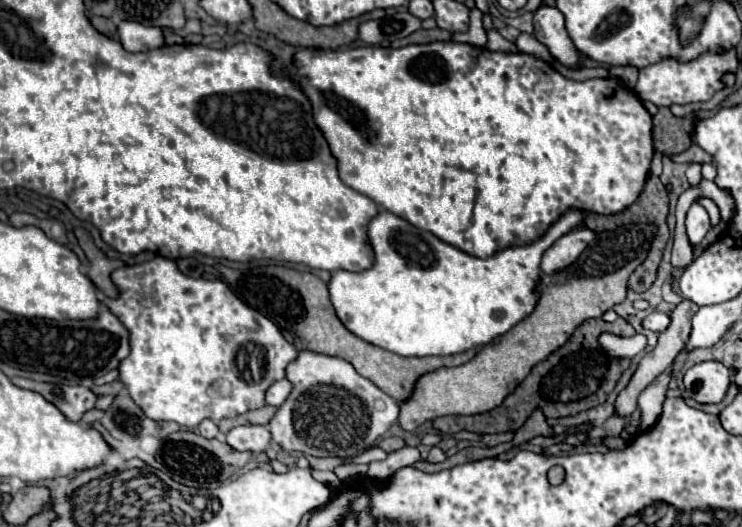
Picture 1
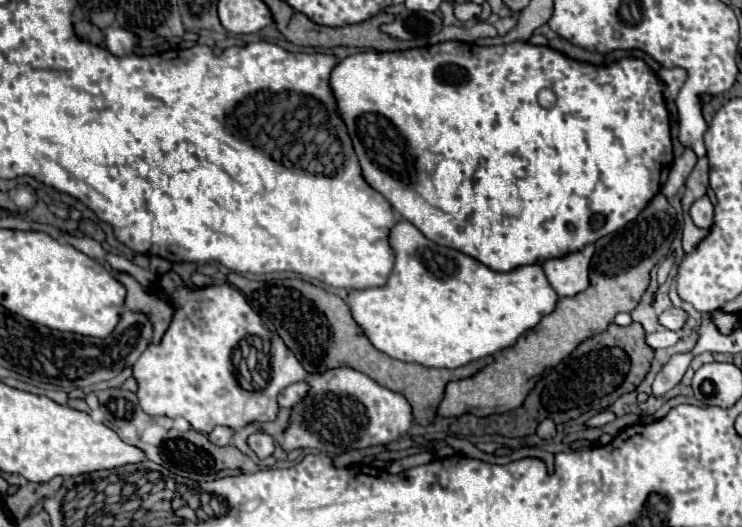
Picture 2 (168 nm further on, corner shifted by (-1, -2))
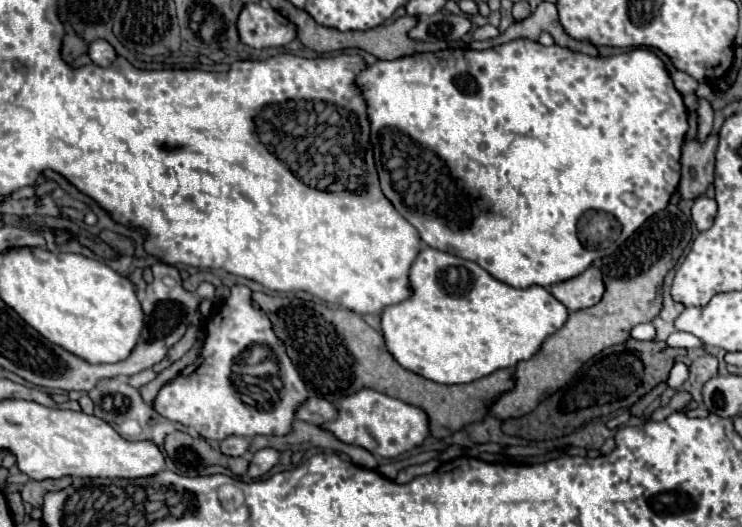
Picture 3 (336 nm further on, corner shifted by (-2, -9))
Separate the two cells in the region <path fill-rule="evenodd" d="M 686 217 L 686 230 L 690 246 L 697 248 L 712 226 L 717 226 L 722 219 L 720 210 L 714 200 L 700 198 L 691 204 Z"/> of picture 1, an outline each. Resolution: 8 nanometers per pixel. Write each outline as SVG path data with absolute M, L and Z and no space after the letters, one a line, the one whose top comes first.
M700 198L699 202L702 206L705 206L705 209L707 209L712 226L717 226L722 217L716 202L714 202L714 200L710 200L709 198Z
M699 201L691 204L691 208L688 211L685 227L687 236L689 236L690 246L695 249L702 243L701 241L705 238L705 234L711 229L712 223L707 209Z

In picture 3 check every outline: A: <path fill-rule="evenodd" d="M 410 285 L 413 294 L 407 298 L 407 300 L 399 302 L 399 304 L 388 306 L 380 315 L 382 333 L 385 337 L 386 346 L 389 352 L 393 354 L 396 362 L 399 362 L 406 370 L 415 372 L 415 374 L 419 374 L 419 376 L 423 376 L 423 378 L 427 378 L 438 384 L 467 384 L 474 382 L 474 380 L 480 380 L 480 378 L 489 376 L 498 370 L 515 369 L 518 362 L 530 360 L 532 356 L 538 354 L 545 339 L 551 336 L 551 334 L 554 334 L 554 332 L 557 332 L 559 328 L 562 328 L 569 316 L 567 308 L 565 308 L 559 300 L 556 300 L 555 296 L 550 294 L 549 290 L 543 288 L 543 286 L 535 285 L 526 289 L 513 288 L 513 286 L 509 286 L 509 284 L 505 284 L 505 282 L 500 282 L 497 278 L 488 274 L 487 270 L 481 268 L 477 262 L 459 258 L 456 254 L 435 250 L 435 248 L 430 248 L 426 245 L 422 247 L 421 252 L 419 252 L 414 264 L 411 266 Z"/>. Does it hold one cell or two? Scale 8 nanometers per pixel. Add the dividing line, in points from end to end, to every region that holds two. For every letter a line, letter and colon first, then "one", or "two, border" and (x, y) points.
A: one

